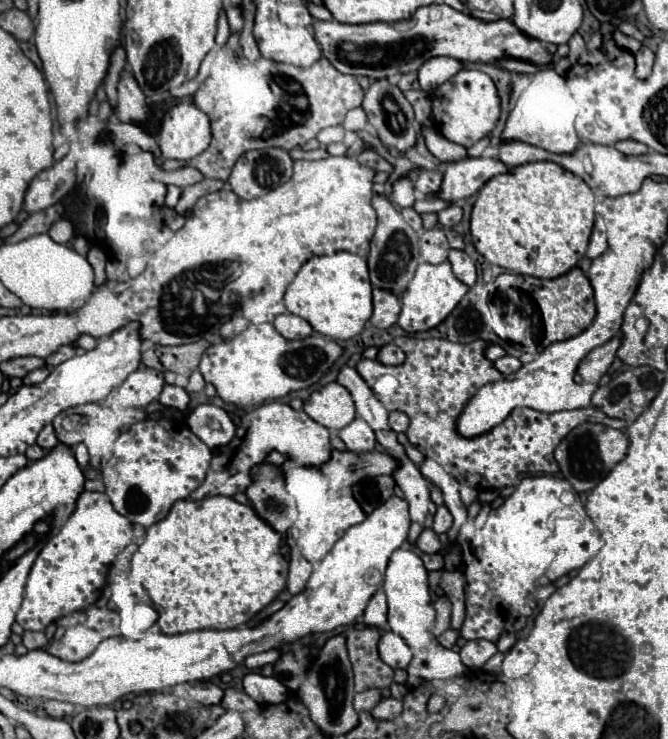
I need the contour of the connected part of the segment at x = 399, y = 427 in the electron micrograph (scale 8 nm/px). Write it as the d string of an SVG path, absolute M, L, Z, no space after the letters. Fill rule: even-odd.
M392 412L390 414L390 428L394 430L394 432L404 432L406 428L408 428L408 416L404 414L404 412Z

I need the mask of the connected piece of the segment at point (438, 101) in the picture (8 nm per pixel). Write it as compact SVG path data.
M460 70L432 96L432 116L438 132L460 146L472 146L488 136L500 118L500 96L492 78L480 70Z

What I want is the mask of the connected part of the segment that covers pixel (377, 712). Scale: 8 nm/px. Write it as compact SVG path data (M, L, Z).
M384 698L374 710L372 710L372 716L376 720L394 720L398 718L402 712L402 702L400 700L394 700L394 698Z

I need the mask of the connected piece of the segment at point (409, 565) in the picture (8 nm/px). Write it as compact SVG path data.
M400 548L390 556L390 564L384 572L382 590L388 598L388 626L392 632L402 636L402 640L412 650L422 650L432 642L432 626L436 620L436 610L430 604L428 570L424 568L420 556L412 550Z

